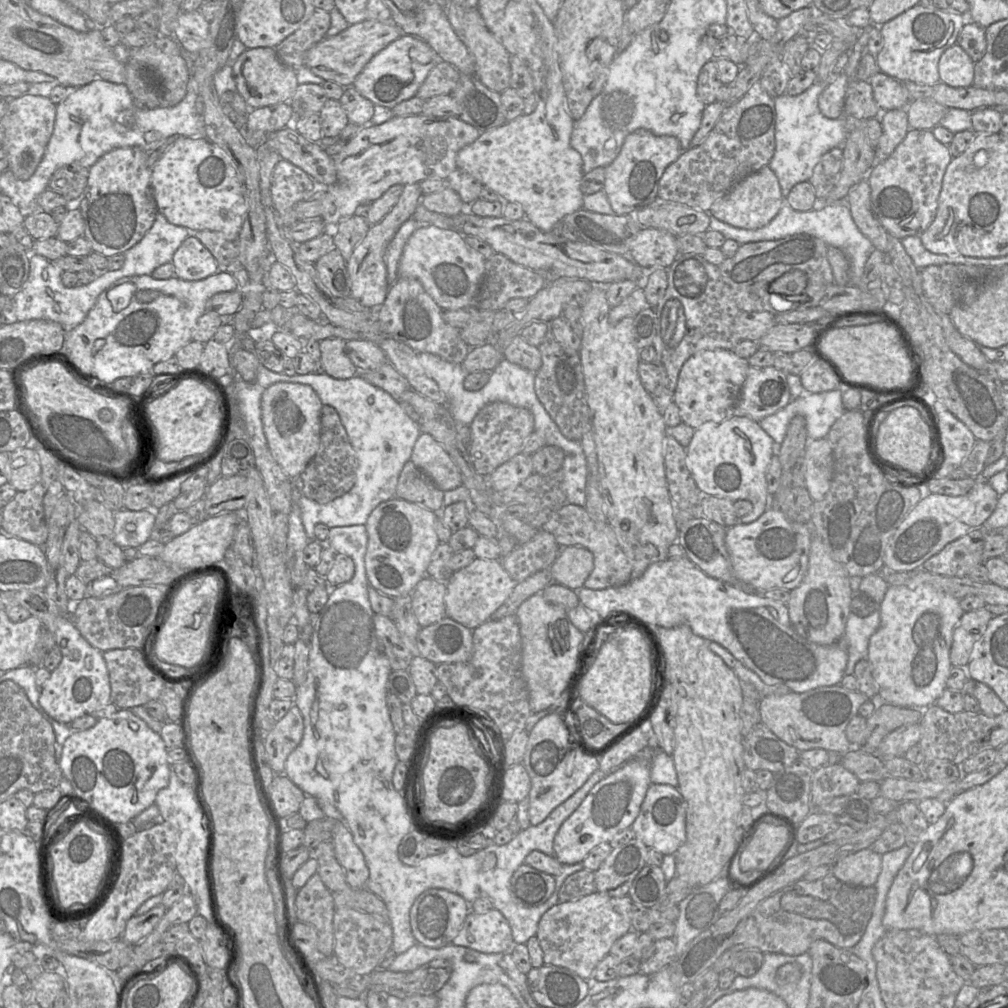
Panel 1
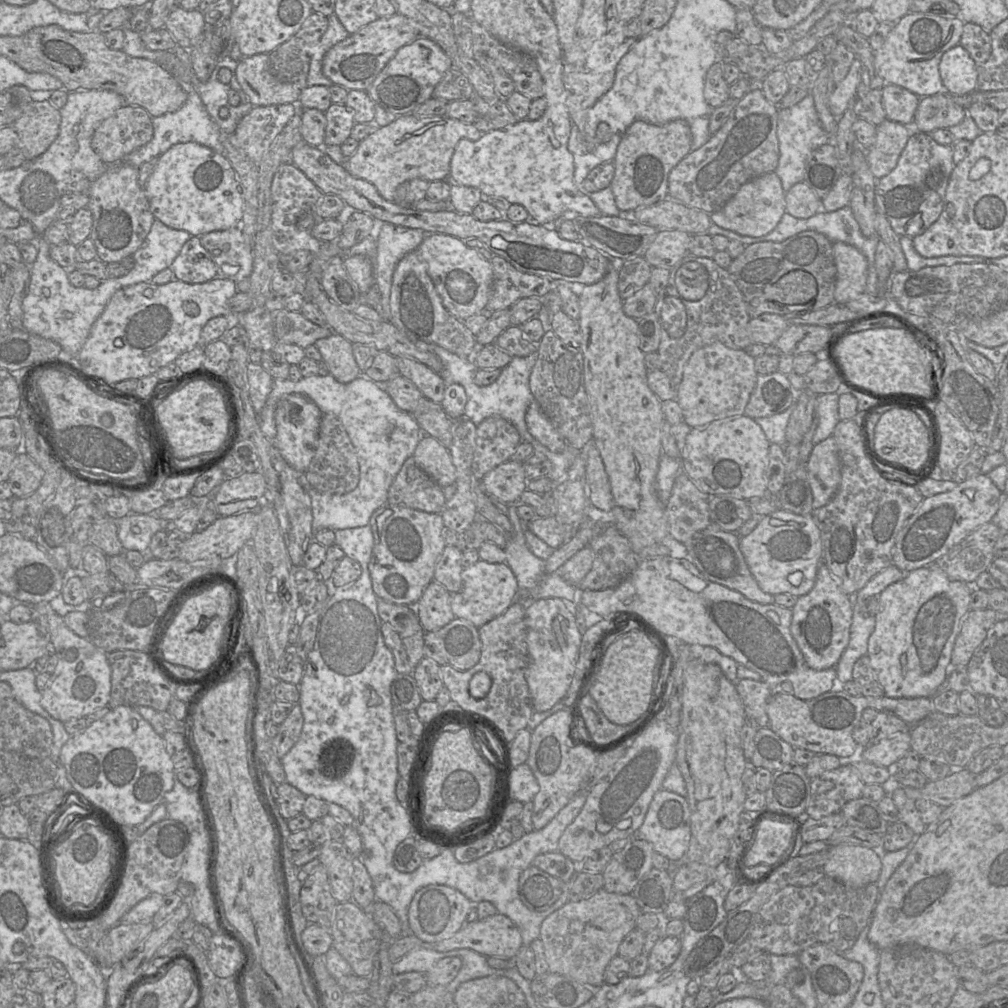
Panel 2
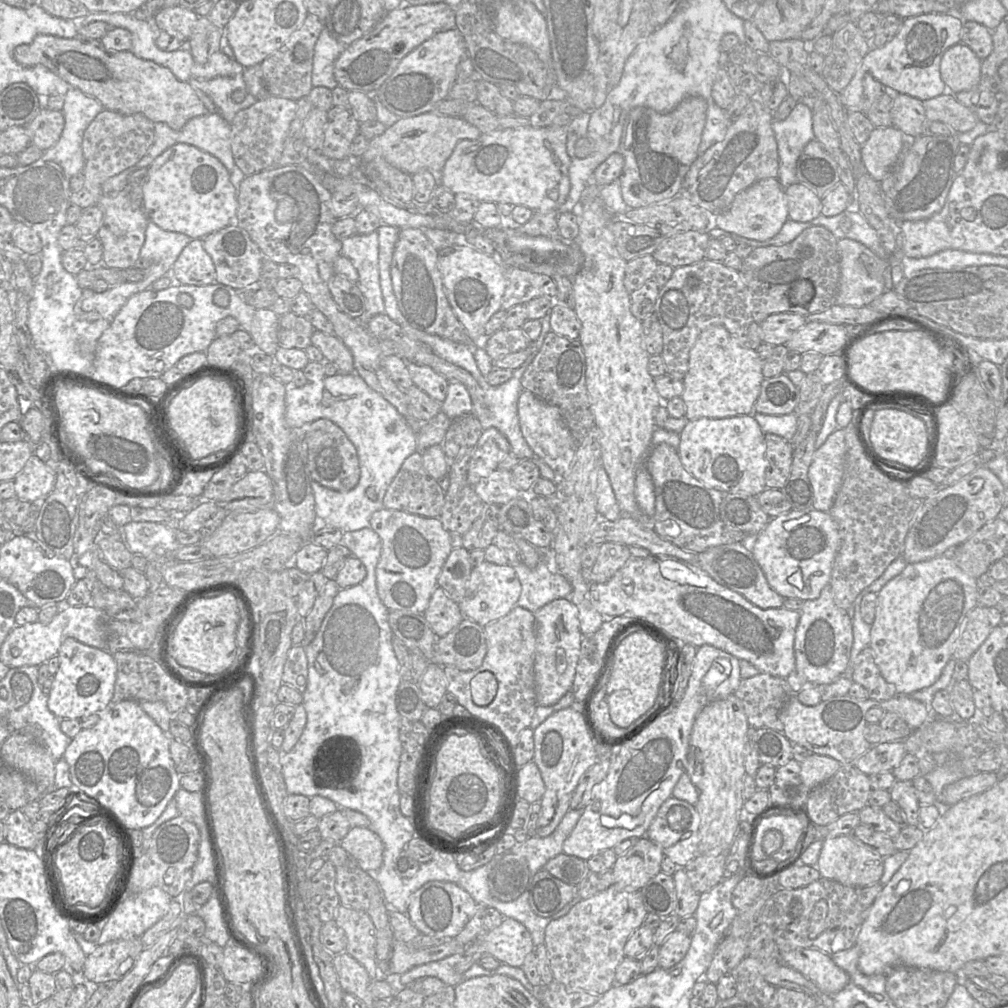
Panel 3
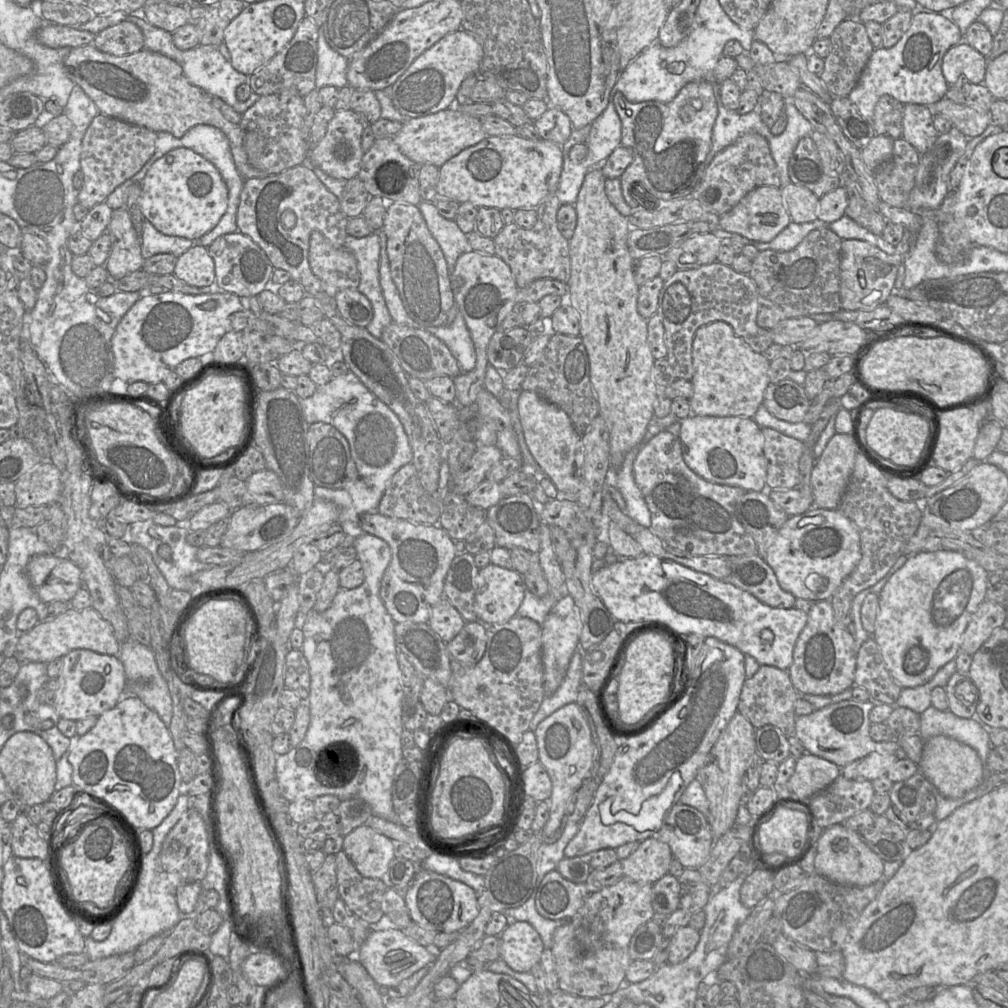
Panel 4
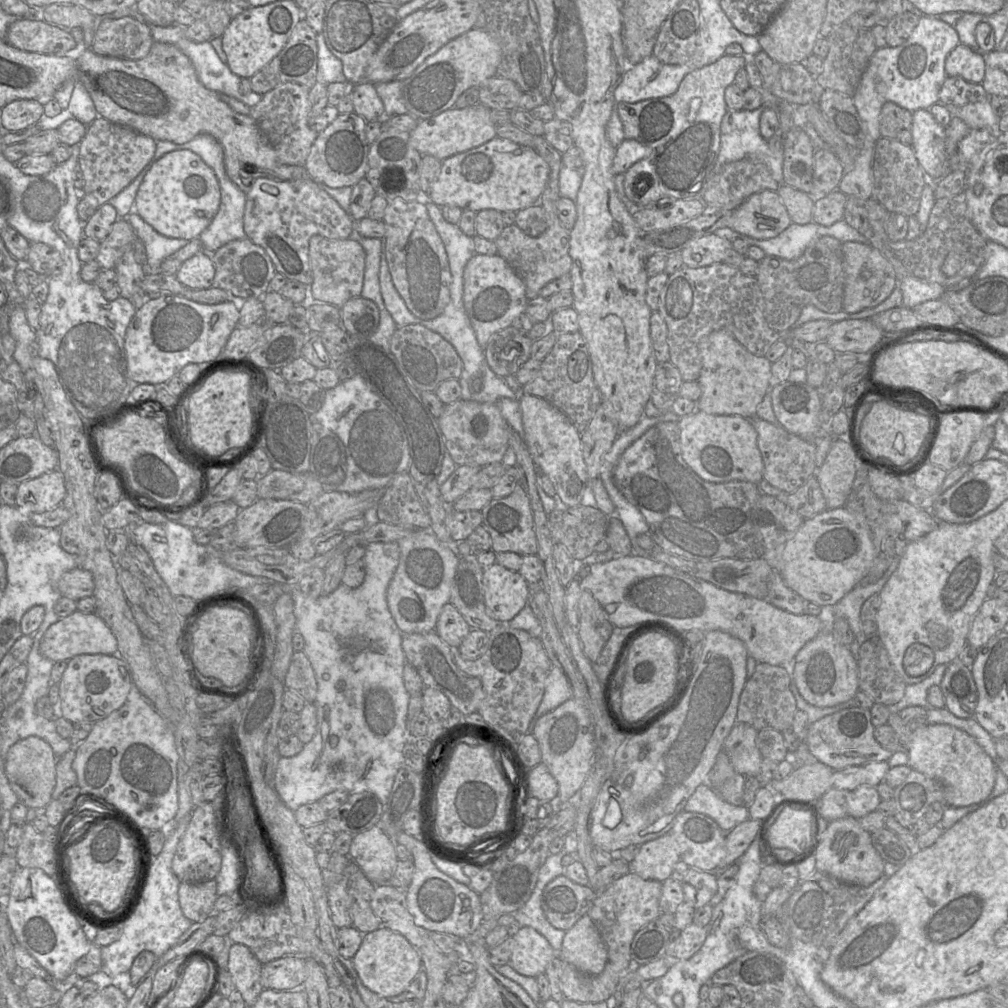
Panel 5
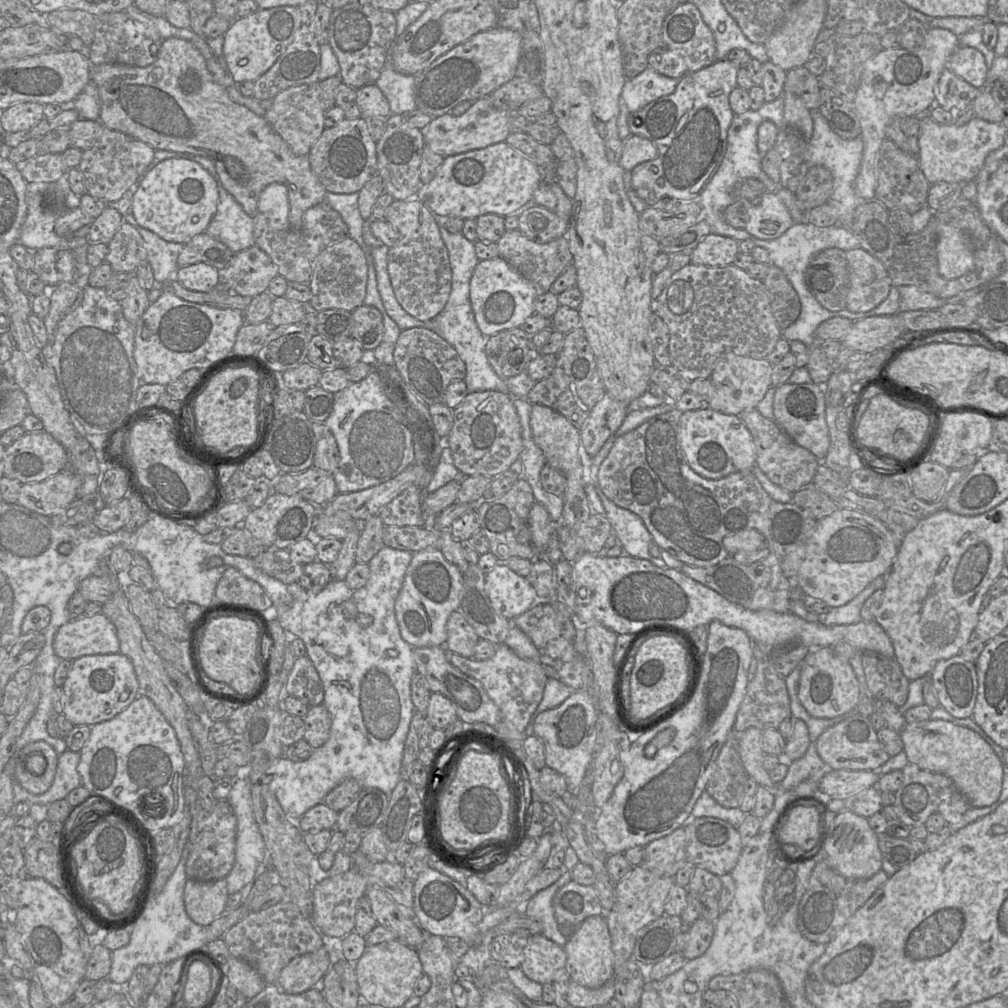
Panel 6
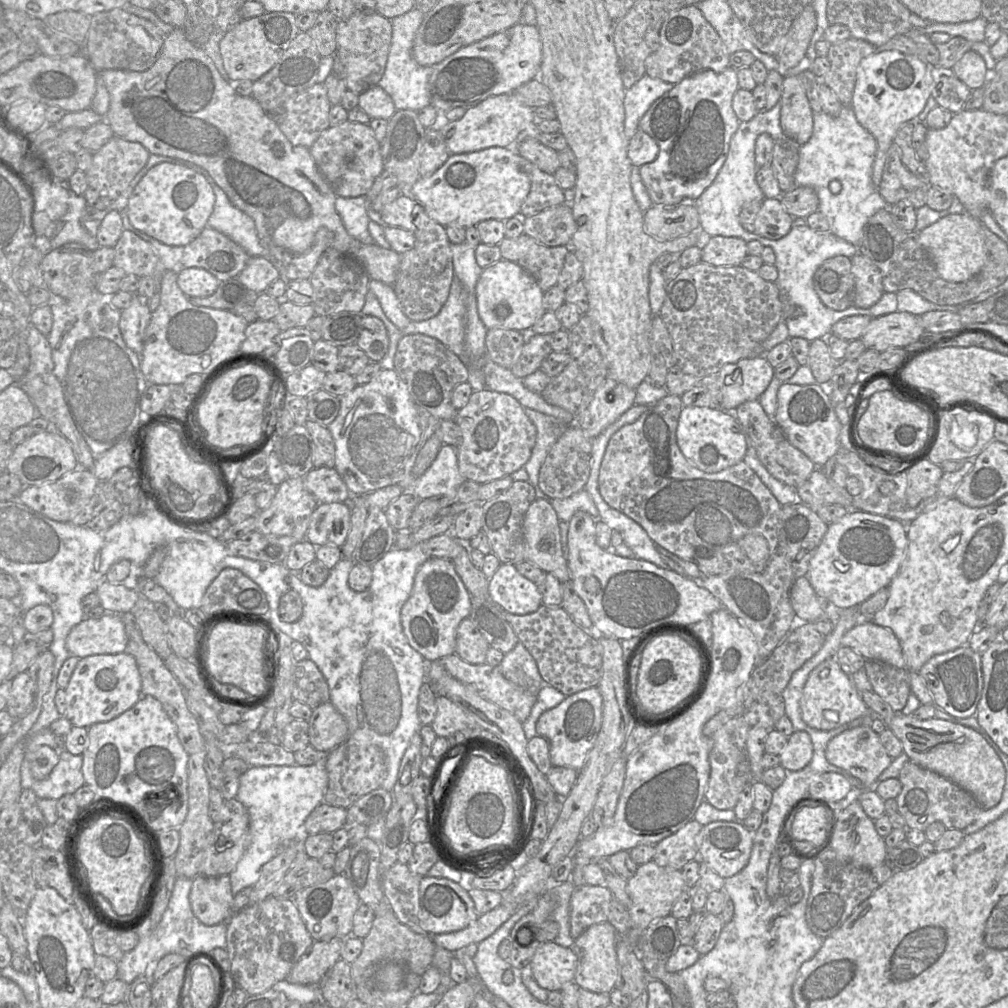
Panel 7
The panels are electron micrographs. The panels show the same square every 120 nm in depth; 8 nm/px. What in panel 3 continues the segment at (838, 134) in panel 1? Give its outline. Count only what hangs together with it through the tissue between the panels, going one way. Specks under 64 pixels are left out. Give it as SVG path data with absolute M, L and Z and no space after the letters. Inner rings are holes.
M797 103L789 116L782 121L773 120L772 128L778 149L778 181L785 189L798 182L796 164L804 147L815 139L813 111Z

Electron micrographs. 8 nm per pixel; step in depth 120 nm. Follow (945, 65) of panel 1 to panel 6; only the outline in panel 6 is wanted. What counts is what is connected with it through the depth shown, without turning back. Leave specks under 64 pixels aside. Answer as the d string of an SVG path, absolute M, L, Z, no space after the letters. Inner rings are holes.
M959 46L951 55L948 68L978 89L983 88L987 83L989 68L984 55L974 47Z

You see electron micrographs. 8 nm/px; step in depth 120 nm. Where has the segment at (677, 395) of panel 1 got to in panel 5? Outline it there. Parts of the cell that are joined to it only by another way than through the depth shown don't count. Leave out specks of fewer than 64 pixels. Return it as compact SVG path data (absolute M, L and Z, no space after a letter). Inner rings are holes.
M716 330L701 338L698 344L701 361L697 380L702 395L697 409L713 415L756 417L758 405L770 389L772 363L765 356L756 356L726 330Z

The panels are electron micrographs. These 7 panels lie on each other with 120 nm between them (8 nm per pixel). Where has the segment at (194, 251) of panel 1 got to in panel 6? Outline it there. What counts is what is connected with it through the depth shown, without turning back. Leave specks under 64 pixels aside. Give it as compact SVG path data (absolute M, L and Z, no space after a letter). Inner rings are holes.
M201 262L178 268L172 279L196 292L208 292L219 283L218 270Z

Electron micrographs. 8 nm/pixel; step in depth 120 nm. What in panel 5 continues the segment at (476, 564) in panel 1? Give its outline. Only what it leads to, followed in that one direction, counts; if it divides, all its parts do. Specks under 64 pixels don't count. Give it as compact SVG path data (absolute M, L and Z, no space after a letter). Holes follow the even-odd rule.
M497 563L484 569L482 586L487 613L499 623L509 623L529 603L526 580Z

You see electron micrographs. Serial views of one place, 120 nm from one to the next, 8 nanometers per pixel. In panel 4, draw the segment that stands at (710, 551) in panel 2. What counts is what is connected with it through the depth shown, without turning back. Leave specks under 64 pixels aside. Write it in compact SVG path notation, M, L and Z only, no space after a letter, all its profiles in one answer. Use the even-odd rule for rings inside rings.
M759 555L729 557L730 574L723 579L772 608L794 608L796 598L783 590L772 568Z

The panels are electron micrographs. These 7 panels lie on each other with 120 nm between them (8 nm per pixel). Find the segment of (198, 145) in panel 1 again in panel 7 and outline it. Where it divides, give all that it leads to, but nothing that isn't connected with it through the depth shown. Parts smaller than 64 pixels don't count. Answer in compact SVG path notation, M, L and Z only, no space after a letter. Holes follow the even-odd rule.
M163 162L152 167L133 190L127 214L131 225L168 246L186 246L206 227L215 194L207 180L182 165Z

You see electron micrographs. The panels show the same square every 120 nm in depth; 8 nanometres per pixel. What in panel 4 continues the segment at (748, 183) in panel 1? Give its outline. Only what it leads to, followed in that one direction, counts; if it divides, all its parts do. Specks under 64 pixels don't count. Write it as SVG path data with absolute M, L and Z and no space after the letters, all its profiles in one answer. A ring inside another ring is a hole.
M760 186L744 196L730 211L720 216L718 227L758 242L772 241L790 222L781 189L775 186Z

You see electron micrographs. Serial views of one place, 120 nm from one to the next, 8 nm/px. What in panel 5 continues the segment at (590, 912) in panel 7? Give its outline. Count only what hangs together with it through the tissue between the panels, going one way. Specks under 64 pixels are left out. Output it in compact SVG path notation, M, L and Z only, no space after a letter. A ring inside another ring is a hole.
M559 875L551 880L543 889L541 908L548 922L555 928L568 931L591 908L597 892L590 886L582 886L572 882L564 875Z

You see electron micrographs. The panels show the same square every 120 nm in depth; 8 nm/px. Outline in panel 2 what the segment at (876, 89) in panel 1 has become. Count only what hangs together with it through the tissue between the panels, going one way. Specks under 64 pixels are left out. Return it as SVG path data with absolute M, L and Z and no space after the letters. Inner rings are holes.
M894 84L882 88L882 104L886 119L913 126L914 115L920 101L919 96Z

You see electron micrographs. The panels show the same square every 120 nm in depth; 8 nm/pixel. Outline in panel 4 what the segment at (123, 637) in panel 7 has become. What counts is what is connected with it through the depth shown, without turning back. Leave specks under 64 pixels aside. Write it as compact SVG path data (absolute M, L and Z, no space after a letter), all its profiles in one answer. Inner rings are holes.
M68 607L51 621L38 622L31 630L20 633L14 655L21 664L41 662L48 664L63 658L74 649L89 649L100 654L119 655L120 642L115 637L111 624L93 607L77 610Z

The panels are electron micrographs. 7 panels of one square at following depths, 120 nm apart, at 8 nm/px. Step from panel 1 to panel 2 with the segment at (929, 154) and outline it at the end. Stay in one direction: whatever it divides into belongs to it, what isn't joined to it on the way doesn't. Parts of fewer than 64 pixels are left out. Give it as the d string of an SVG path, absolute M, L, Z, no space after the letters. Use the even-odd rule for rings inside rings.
M911 129L911 136L896 167L878 179L875 187L877 212L883 214L899 236L915 237L925 232L940 216L953 162L953 145L937 143L929 133Z

